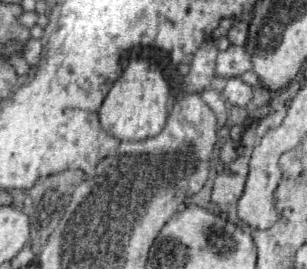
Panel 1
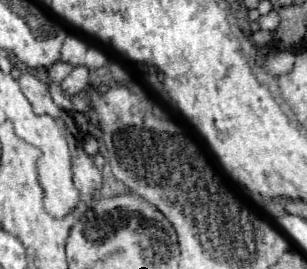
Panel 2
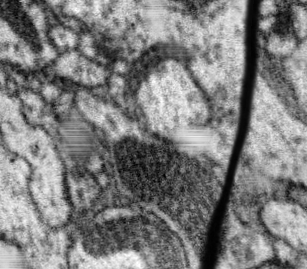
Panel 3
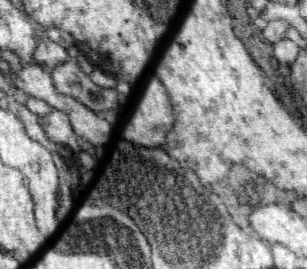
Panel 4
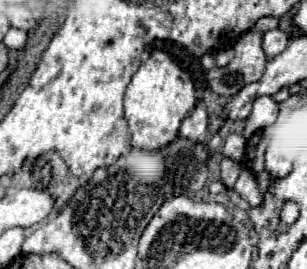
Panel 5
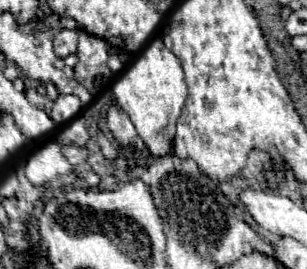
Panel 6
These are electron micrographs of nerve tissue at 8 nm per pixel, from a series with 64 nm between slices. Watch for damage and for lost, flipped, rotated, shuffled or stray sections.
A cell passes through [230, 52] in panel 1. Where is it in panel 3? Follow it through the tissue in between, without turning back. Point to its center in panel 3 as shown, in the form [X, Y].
[72, 65]

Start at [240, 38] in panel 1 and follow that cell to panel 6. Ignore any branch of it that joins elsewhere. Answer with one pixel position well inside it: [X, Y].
[66, 42]

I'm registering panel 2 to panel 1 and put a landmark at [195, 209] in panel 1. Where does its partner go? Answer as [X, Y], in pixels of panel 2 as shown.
[126, 199]

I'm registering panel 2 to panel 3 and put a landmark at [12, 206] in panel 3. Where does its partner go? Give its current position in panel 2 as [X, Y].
[15, 191]

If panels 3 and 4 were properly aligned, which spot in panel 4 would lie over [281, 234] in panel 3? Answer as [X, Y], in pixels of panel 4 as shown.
[279, 241]

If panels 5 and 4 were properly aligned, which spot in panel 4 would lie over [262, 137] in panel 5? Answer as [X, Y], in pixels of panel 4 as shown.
[56, 152]

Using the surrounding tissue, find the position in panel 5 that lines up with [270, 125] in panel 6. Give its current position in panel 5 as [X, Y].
[37, 126]

